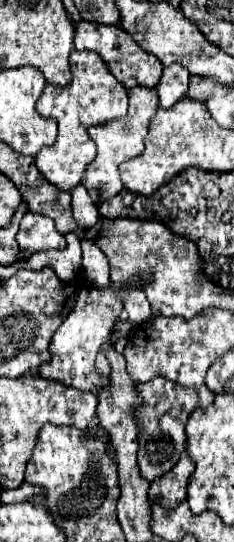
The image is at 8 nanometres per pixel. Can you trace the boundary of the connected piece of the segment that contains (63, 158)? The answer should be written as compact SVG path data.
M76 52L70 54L72 82L70 86L52 86L48 84L36 104L36 110L46 118L58 120L58 140L54 146L44 146L36 156L36 166L60 190L72 190L80 184L86 166L96 156L96 144L92 144L86 128L96 124L106 124L110 120L122 118L128 112L128 92L126 88L108 72L104 60L96 52Z

